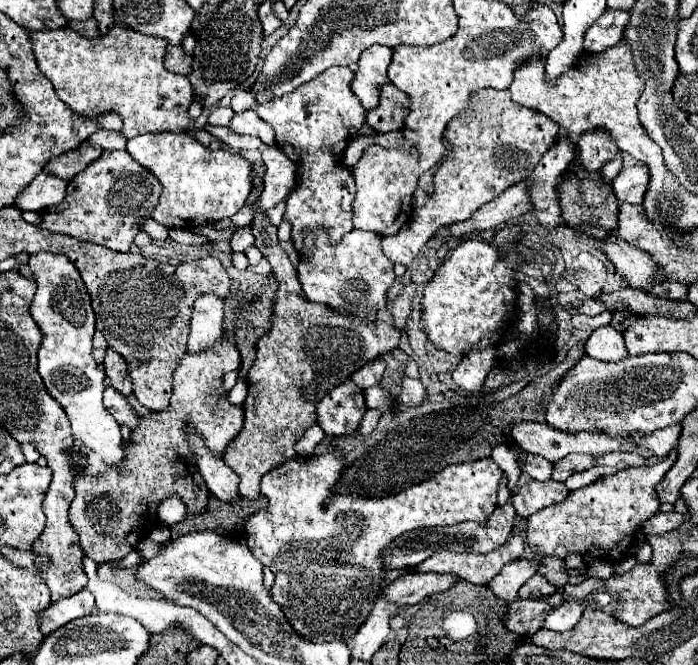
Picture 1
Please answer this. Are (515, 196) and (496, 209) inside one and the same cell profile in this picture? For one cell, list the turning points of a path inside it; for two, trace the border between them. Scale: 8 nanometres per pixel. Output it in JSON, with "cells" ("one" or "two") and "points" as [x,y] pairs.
{"cells":"one","points":[[505,204]]}

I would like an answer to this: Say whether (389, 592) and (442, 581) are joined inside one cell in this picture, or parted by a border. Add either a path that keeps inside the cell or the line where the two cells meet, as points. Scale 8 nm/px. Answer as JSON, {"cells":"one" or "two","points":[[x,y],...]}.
{"cells":"one","points":[[416,583]]}

